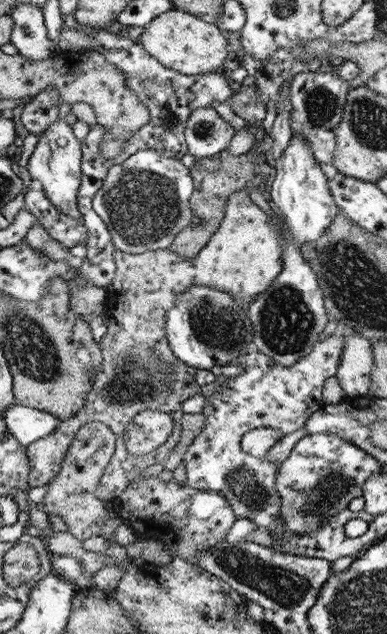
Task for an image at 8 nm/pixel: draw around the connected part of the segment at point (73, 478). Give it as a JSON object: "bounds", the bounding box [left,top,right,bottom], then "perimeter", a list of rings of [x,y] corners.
{"bounds":[40,421,116,543],"perimeter":[[[90,421],[83,424],[69,446],[61,471],[47,484],[48,491],[40,505],[44,513],[61,516],[69,528],[68,532],[82,543],[102,534],[107,510],[105,500],[97,497],[97,486],[114,454],[116,439],[116,435],[104,423]]]}

